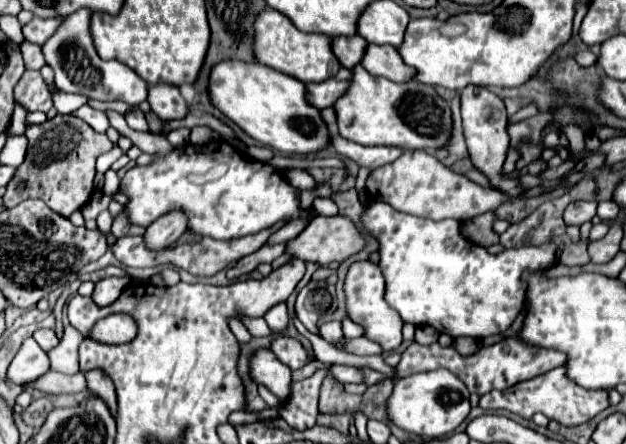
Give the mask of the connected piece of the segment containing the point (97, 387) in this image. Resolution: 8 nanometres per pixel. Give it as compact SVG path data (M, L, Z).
M99 369L85 373L85 377L87 377L89 389L91 389L93 393L97 393L97 395L105 401L105 405L109 407L109 411L111 411L113 415L117 415L117 393L115 393L113 381L111 381L109 377L105 377L105 373L101 373Z

